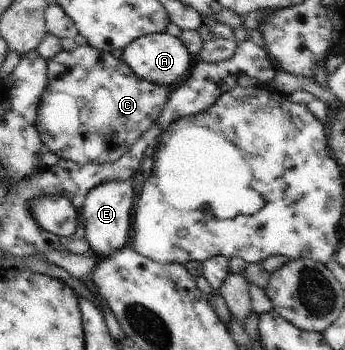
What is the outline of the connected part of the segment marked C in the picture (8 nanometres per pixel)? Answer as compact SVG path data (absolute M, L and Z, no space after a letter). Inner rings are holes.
M89 45L78 46L72 51L62 50L48 60L47 80L48 85L36 114L40 139L44 147L60 159L70 159L82 165L85 162L96 165L117 162L154 125L171 98L167 85L139 78L123 59Z

